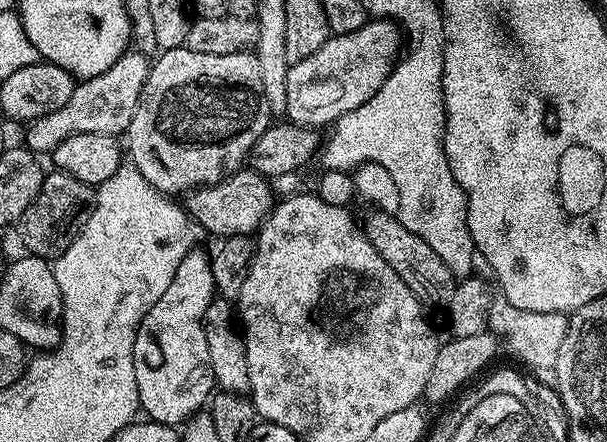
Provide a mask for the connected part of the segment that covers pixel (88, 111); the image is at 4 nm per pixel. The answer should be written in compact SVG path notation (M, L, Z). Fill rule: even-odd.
M128 49L105 73L97 73L97 77L89 77L76 82L73 97L69 97L66 105L56 109L40 119L26 124L26 146L36 153L50 153L55 150L65 137L77 133L105 133L122 136L126 132L129 121L133 121L133 113L137 113L137 105L141 97L141 89L151 72L152 60L143 52Z

